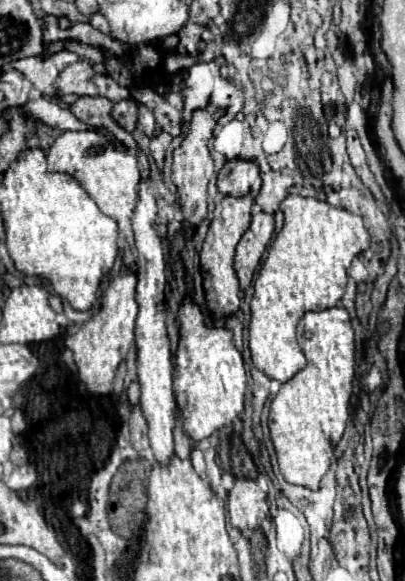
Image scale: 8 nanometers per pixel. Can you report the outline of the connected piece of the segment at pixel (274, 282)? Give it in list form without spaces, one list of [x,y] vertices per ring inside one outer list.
[[[287,195],[279,207],[285,215],[285,223],[255,279],[249,349],[253,365],[259,371],[285,383],[307,363],[295,335],[299,319],[307,311],[321,311],[339,305],[347,285],[347,267],[353,257],[369,249],[371,239],[359,215],[341,207],[331,207],[325,201]]]

